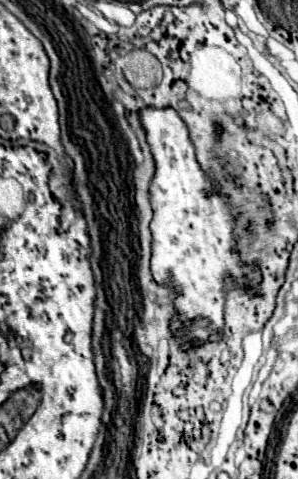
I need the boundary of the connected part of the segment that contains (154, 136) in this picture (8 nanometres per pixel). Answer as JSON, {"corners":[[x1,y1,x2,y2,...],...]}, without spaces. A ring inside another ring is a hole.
{"corners":[[149,107,141,111,141,121,147,129,147,141,157,163,157,173,151,181,151,205,155,209,155,217,151,221,151,271,155,281,171,283,173,287,183,289,175,301,177,315,173,319,173,329,193,317,207,317,213,327,223,327,223,275,231,273,241,279,241,268,242,272,259,271,239,263,237,255,231,251,235,247,235,239,231,235,227,201,217,195,213,183,207,181,199,169,181,117,173,109],[207,193,213,193,213,197,207,199]]}

